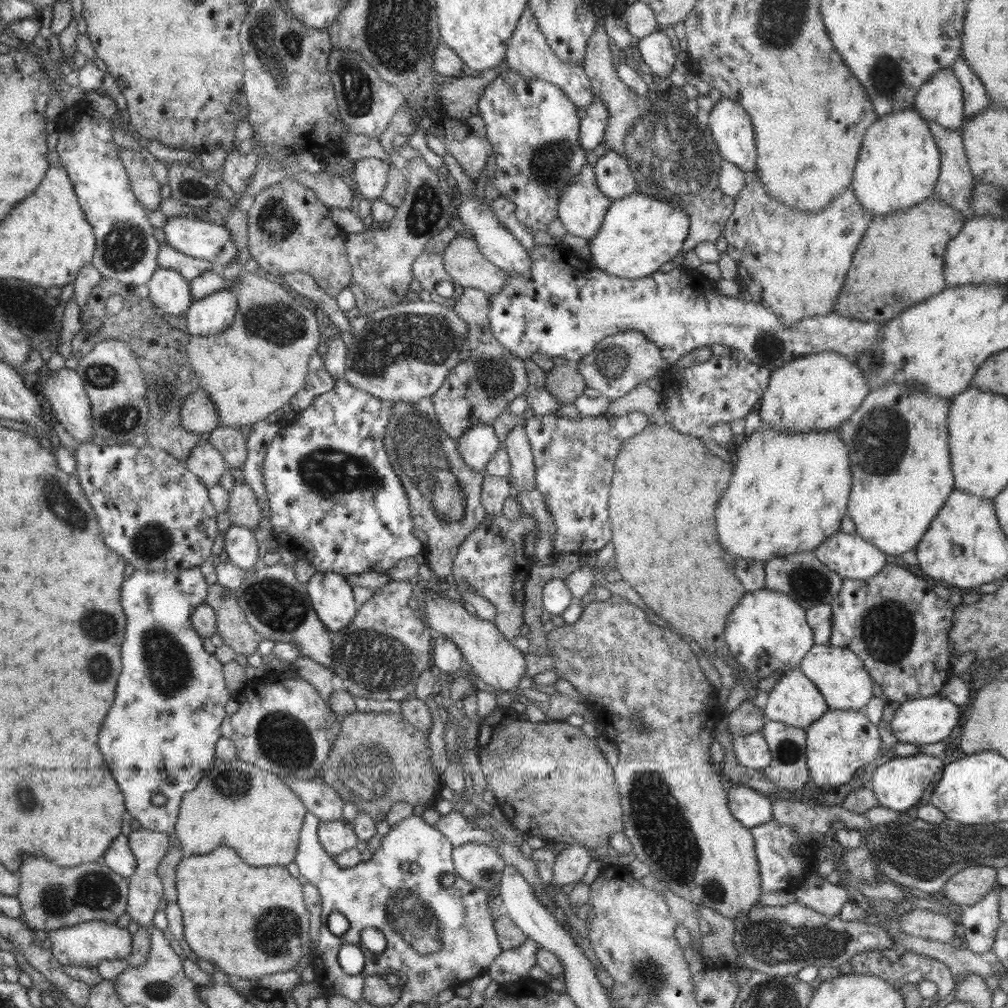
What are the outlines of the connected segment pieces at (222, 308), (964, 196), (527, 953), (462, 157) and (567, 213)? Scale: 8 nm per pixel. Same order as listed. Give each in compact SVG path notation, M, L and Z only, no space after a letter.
M219 290L204 298L193 299L186 310L186 328L194 336L210 336L222 333L234 321L238 301L232 290Z
M933 120L926 122L941 154L940 174L934 196L960 211L966 220L973 218L970 195L974 178L967 163L962 132L960 129L944 128Z
M527 938L522 946L502 951L487 968L486 974L497 983L513 983L526 979L532 966L537 964L538 949L539 946Z
M468 130L466 136L462 140L455 140L451 136L438 138L434 135L426 134L425 142L429 149L432 149L436 154L445 155L446 153L452 154L458 161L458 164L463 168L464 173L470 176L472 179L477 179L477 183L481 183L478 179L480 177L480 171L484 168L487 162L488 156L493 152L490 141L485 137L480 137L478 133L471 133Z
M586 164L578 176L566 184L558 206L558 220L569 234L592 240L598 236L604 216L612 204L598 189L593 166Z

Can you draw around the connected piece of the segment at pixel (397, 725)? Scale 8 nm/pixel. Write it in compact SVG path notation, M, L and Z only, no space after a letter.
M358 712L341 718L341 730L329 752L327 762L321 766L320 781L330 784L343 803L354 803L358 810L369 814L375 821L384 815L395 803L404 801L413 808L426 806L441 800L444 785L438 781L436 768L430 760L431 750L428 738L430 730L418 729L407 724L401 714L395 712Z

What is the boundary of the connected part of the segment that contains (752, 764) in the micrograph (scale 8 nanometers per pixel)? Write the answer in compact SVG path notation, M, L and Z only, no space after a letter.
M754 733L731 739L737 761L754 770L765 769L771 763L771 750L762 734Z

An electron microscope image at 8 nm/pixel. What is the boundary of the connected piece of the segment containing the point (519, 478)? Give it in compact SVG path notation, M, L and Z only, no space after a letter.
M516 425L509 431L504 447L508 457L510 457L509 474L512 475L518 492L536 487L535 465L531 444L522 425Z

